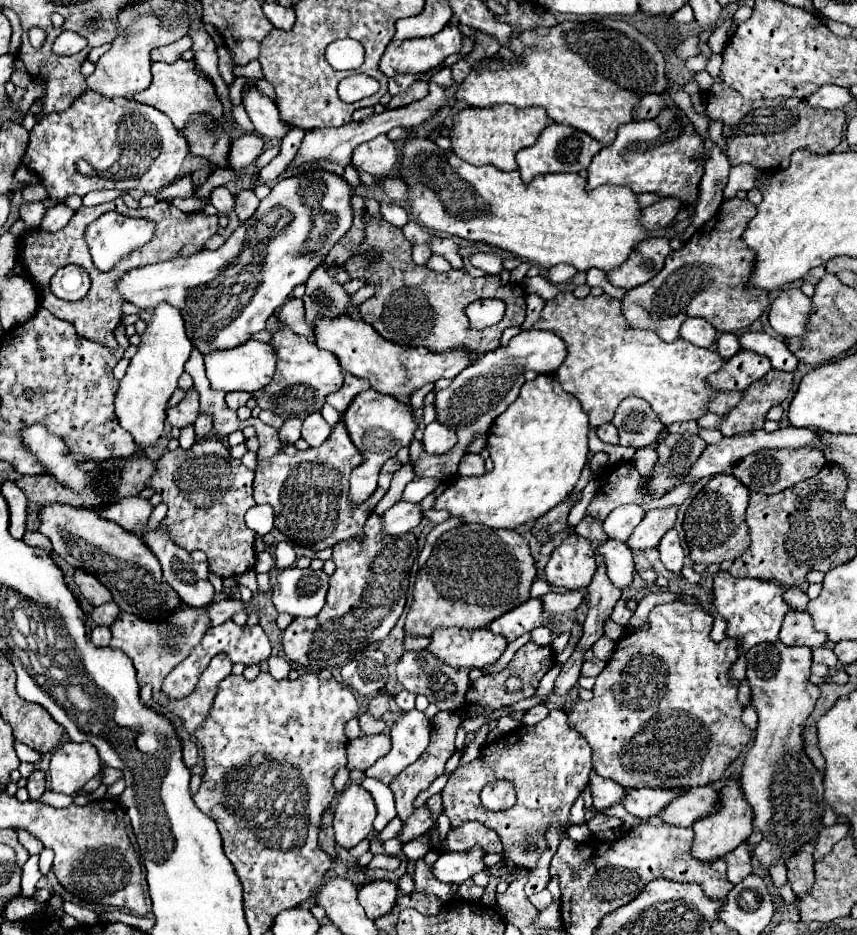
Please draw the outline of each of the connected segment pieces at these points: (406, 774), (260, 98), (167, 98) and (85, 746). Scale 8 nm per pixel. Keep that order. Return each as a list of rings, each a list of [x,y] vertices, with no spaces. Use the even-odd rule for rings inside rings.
[[[440,711],[434,719],[432,719],[434,727],[432,727],[432,737],[430,737],[430,745],[428,749],[420,755],[420,759],[416,759],[412,765],[408,765],[402,773],[398,773],[392,783],[390,783],[390,789],[394,791],[394,797],[396,797],[396,809],[398,809],[398,817],[404,821],[408,815],[412,815],[414,807],[414,799],[416,795],[427,789],[436,777],[440,777],[444,773],[444,765],[448,761],[448,757],[454,755],[456,747],[454,747],[454,733],[458,731],[462,719],[458,713],[452,713],[452,711]]]
[[[248,87],[242,91],[242,99],[250,121],[254,123],[256,133],[268,139],[282,139],[288,133],[290,127],[282,125],[276,103],[270,97],[266,97],[262,91],[258,91],[256,87]]]
[[[178,59],[174,63],[152,63],[152,85],[140,93],[134,93],[132,99],[152,105],[162,113],[166,113],[176,129],[182,129],[192,113],[208,111],[212,113],[212,117],[220,117],[224,109],[212,81],[206,75],[198,73],[194,61],[184,61],[184,59]]]
[[[62,743],[56,747],[50,759],[50,785],[52,791],[74,795],[84,783],[96,777],[102,769],[98,753],[90,743]]]

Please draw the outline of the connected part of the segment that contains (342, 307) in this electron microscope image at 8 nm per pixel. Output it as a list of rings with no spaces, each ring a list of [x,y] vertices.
[[[318,267],[310,279],[306,281],[304,293],[306,305],[306,323],[314,325],[320,317],[338,317],[338,315],[356,315],[358,307],[350,307],[350,295],[342,289],[342,285],[332,279],[326,267]]]

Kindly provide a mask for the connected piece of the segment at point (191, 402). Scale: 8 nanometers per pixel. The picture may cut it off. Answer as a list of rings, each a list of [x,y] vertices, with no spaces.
[[[190,387],[186,391],[186,397],[176,407],[170,407],[166,413],[168,413],[168,423],[172,427],[182,429],[184,425],[192,425],[194,419],[198,417],[198,391]]]

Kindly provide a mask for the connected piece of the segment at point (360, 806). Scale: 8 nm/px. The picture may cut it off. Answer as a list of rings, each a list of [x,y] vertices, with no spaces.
[[[362,785],[346,787],[334,807],[334,835],[340,849],[352,849],[372,831],[376,805]]]

